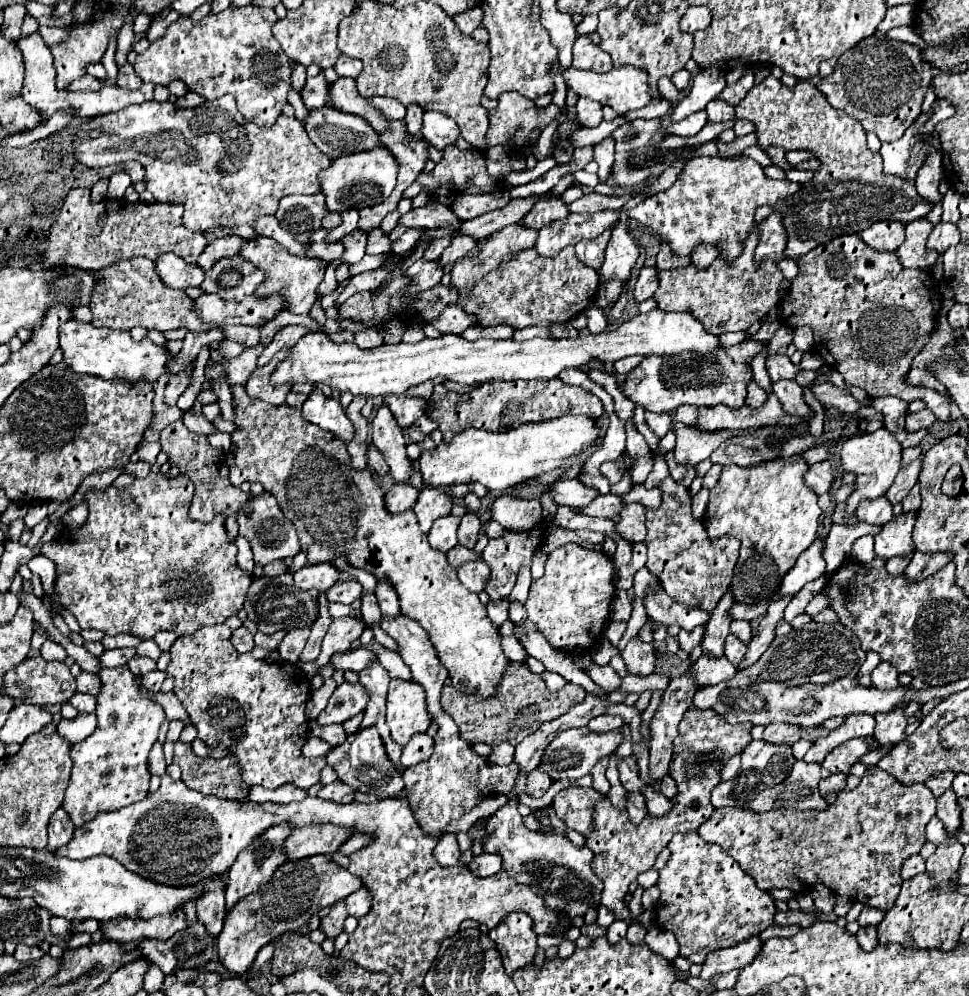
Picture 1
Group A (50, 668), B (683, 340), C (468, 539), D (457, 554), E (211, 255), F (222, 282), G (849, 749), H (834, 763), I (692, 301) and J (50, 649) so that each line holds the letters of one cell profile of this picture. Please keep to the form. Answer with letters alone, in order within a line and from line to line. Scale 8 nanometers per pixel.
A
B
C
D
E
F
G H
I
J

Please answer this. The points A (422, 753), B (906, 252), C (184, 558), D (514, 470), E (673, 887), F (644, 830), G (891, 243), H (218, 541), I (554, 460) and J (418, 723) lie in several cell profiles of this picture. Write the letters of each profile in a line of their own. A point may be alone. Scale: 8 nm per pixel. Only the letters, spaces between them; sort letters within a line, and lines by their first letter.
A
B
C H
D I
E
F
G
J

